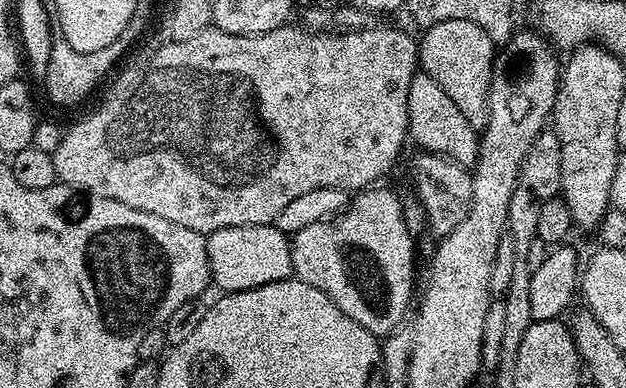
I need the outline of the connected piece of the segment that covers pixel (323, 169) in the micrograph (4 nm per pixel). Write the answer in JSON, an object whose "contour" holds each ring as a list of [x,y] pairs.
{"contour":[[[211,26],[200,30],[200,34],[188,38],[188,42],[172,40],[163,43],[163,48],[156,49],[147,60],[142,60],[139,64],[134,64],[131,68],[124,69],[122,73],[119,71],[113,77],[113,80],[115,79],[114,85],[107,90],[106,97],[102,100],[102,105],[91,116],[86,116],[83,120],[76,121],[71,128],[67,127],[63,131],[60,146],[52,154],[59,181],[73,188],[78,188],[81,192],[91,192],[100,198],[112,198],[112,202],[124,202],[124,206],[132,206],[136,210],[144,210],[148,214],[156,214],[156,218],[168,218],[168,222],[176,222],[176,226],[188,226],[188,230],[196,230],[203,234],[209,234],[224,227],[273,225],[277,221],[280,210],[284,210],[284,206],[289,206],[294,199],[308,194],[308,190],[320,190],[321,188],[365,190],[377,185],[381,181],[378,179],[381,176],[388,175],[390,167],[397,162],[398,155],[402,152],[402,147],[408,144],[408,133],[410,131],[408,126],[408,86],[412,84],[414,73],[419,71],[420,68],[418,63],[418,40],[415,37],[410,37],[406,32],[401,32],[398,28],[358,28],[355,32],[305,32],[302,28],[290,27],[283,26],[259,36],[241,36],[240,34],[228,34],[224,30]]]}

